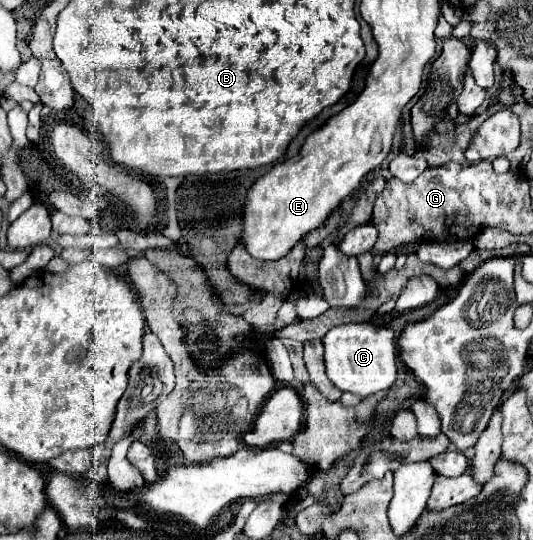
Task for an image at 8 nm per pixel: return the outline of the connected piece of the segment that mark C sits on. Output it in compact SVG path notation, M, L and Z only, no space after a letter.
M349 323L349 325L339 325L327 331L323 337L325 345L325 365L327 365L327 377L341 389L341 391L351 391L359 395L361 399L377 393L377 391L387 391L397 377L397 359L395 359L395 333L389 327L375 327L371 323Z

